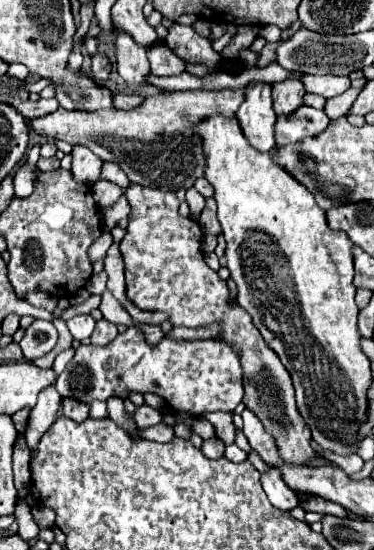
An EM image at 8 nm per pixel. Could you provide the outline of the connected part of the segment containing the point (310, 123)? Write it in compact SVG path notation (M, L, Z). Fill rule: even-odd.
M303 105L293 115L277 119L275 139L277 139L277 145L297 143L305 137L317 137L327 129L327 125L329 125L329 119L325 111Z

